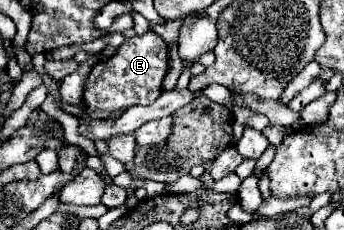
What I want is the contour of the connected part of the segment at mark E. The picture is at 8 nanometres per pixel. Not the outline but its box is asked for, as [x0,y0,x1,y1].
[83,32,169,112]

